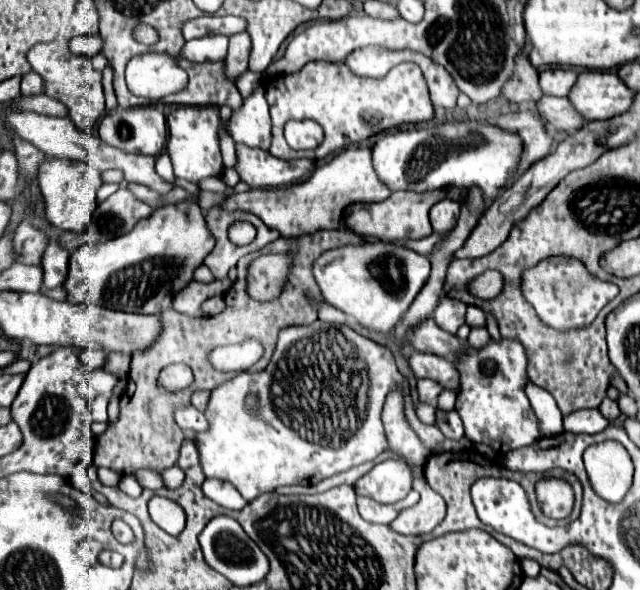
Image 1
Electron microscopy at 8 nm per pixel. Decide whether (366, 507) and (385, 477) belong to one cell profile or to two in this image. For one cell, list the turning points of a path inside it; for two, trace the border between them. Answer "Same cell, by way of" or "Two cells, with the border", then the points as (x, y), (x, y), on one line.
Two cells, with the border (357, 497), (368, 497), (382, 504), (393, 504), (406, 498), (406, 496), (413, 489)

